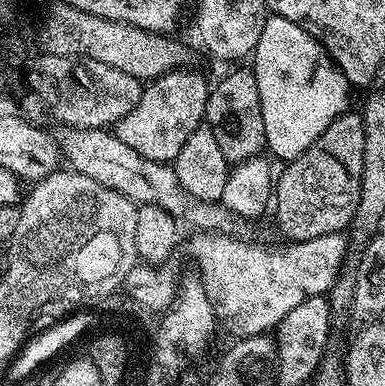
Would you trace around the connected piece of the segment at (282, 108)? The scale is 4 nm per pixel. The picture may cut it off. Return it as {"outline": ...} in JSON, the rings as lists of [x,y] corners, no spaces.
{"outline":[[[268,16],[265,27],[261,27],[261,39],[257,39],[253,68],[261,99],[261,119],[265,119],[267,149],[272,158],[280,157],[280,162],[300,157],[333,119],[348,112],[352,86],[319,40],[289,19]]]}

